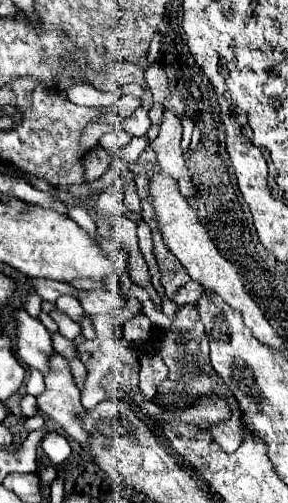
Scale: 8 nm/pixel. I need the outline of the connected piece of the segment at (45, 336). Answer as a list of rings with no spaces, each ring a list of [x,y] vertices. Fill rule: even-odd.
[[[16,310],[18,340],[16,352],[30,368],[36,368],[44,376],[50,372],[50,356],[56,352],[52,346],[50,332],[42,326],[38,318],[32,318],[26,310]]]

